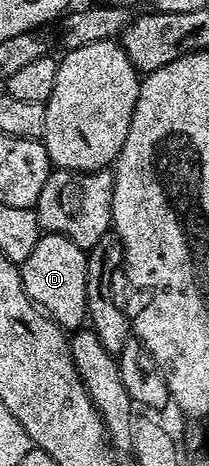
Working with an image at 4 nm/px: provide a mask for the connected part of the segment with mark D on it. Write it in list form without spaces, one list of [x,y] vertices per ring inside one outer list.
[[[44,233],[38,239],[34,251],[19,262],[20,278],[28,298],[40,306],[53,321],[58,322],[65,331],[75,331],[85,324],[88,308],[86,307],[86,271],[88,255],[78,243],[70,243],[57,233]]]

